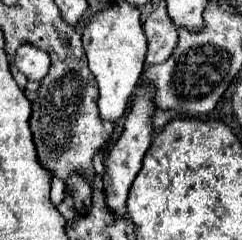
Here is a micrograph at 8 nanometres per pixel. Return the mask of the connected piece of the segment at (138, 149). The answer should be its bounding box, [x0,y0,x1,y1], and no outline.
[102,87,156,217]

